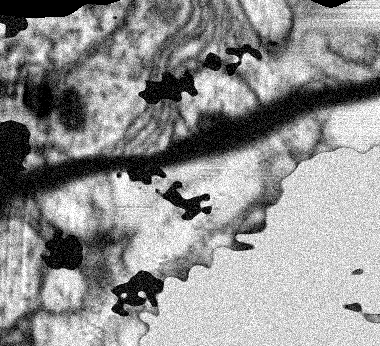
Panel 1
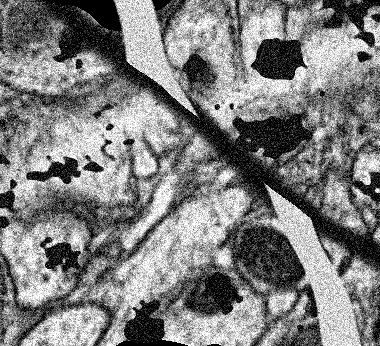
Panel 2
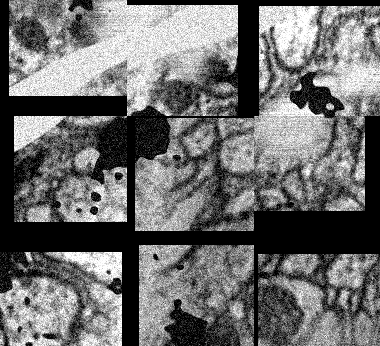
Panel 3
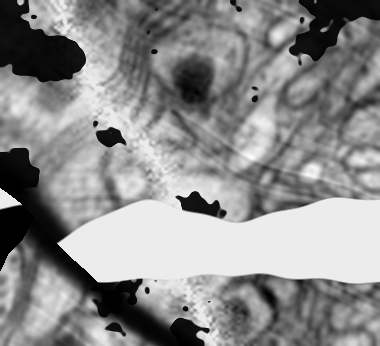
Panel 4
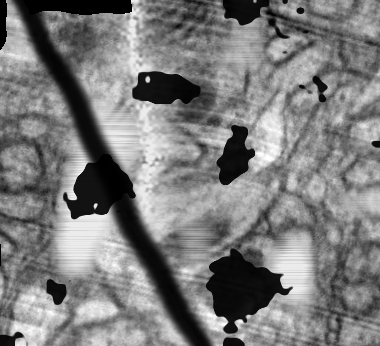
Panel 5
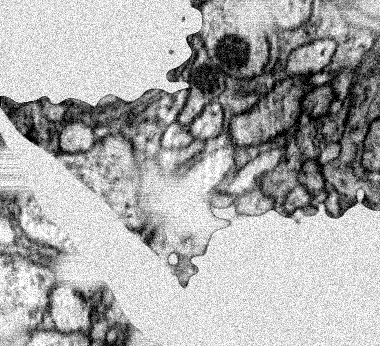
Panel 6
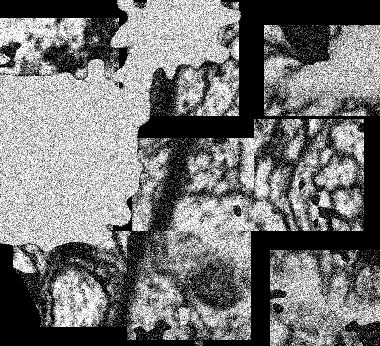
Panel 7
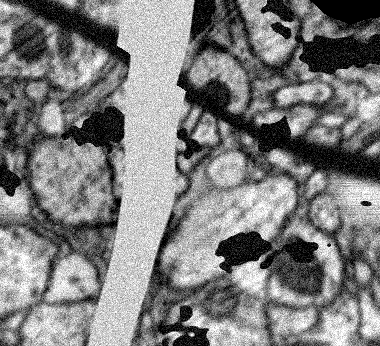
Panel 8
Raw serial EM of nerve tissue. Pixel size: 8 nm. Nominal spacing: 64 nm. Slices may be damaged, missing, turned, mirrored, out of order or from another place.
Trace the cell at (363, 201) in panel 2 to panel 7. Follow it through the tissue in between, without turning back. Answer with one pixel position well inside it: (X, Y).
(351, 139)

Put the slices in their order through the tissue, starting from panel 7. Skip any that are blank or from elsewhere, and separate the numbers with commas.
7, 5, 4, 1, 8, 6, 3, 2

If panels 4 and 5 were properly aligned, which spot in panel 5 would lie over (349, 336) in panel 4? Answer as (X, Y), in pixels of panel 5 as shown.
(363, 289)

